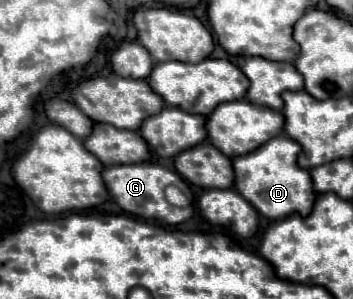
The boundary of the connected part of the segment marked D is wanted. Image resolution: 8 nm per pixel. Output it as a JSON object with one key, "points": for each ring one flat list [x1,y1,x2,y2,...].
{"points":[[279,135,251,151,249,155,241,155,233,159,235,169,235,189,265,217,269,219,285,219,293,213,309,215,315,203,315,189,309,169,297,165,297,157,301,153,299,143,293,139]]}

